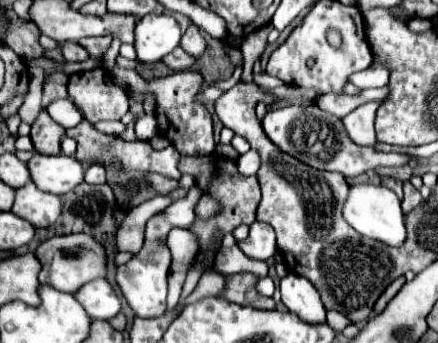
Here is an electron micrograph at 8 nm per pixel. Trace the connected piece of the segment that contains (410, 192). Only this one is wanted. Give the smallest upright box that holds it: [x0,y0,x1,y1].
[402,181,422,213]

